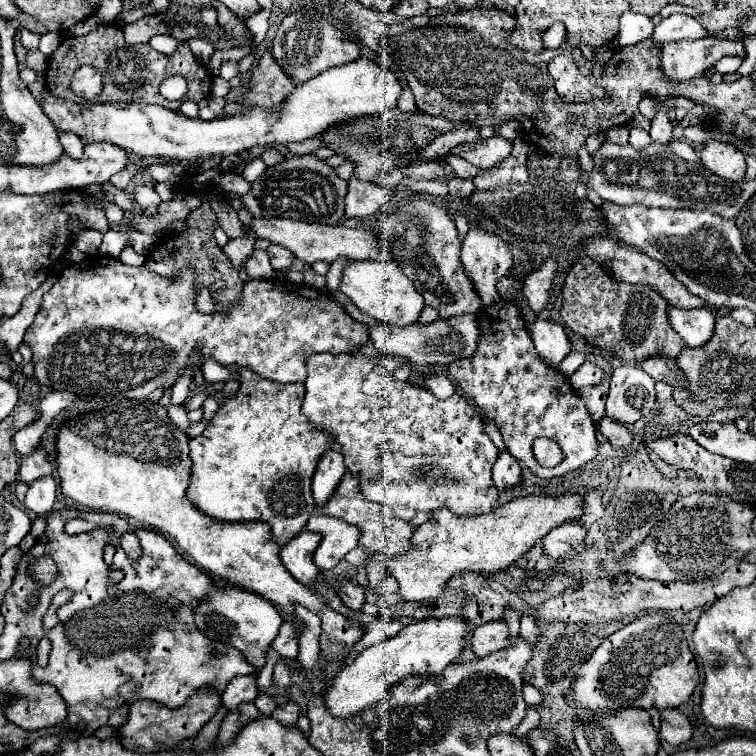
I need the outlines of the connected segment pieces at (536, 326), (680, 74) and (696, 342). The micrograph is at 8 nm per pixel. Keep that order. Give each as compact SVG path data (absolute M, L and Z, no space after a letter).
M536 318L536 322L530 326L530 336L538 356L552 368L556 368L570 352L568 336L564 328L556 322Z
M700 38L700 40L680 40L662 44L660 48L662 72L668 80L684 82L702 76L724 56L744 56L744 46L740 40L728 42L718 38Z
M670 306L668 320L670 320L672 328L684 338L684 342L690 348L702 346L714 336L716 318L714 318L714 314L708 308L678 310L678 308Z

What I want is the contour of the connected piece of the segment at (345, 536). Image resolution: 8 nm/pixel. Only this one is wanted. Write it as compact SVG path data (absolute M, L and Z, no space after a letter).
M310 516L306 530L322 534L322 540L314 552L314 564L320 570L334 568L350 550L358 546L358 528L332 516Z

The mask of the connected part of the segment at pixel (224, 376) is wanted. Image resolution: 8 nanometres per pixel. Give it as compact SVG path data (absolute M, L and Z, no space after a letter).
M206 358L203 361L204 364L202 366L203 376L207 382L214 383L218 381L226 382L228 380L237 380L238 375L231 373L225 367L220 366L218 362L216 362L212 358Z

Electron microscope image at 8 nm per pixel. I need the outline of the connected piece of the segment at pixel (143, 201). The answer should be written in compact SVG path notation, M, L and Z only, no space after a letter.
M136 186L134 200L142 210L146 210L150 206L160 206L160 202L162 202L162 198L156 194L156 190L152 186Z

